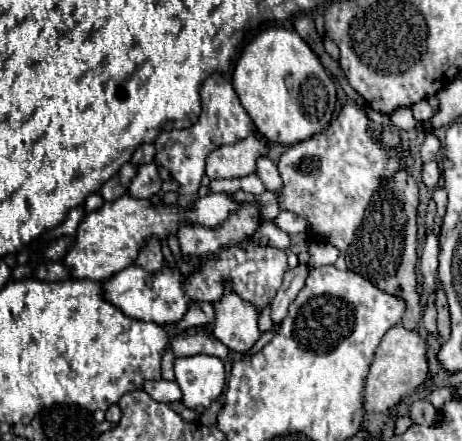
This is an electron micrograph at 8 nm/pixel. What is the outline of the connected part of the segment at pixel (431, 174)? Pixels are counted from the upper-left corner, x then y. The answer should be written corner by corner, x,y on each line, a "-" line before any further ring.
428,162
424,168
422,168
422,180
428,188
434,188
438,186
440,182
440,168
438,168
438,162

